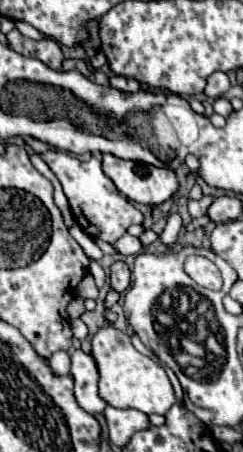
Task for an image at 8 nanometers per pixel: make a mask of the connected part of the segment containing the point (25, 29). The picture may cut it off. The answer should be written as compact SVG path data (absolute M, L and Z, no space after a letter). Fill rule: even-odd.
M16 22L16 28L20 30L20 34L22 36L26 36L26 38L32 38L32 40L42 40L44 38L44 34L42 32L38 32L34 26L30 26L28 22Z

